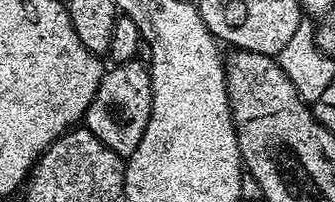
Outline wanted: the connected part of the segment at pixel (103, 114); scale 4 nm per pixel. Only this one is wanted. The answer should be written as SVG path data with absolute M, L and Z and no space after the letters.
M122 62L105 71L102 75L102 83L92 100L92 104L86 109L84 119L85 129L91 130L99 140L112 152L116 152L123 160L129 158L132 152L136 152L136 144L140 144L140 136L144 136L144 128L148 128L150 109L152 108L152 88L150 87L150 72L145 65L138 62Z

